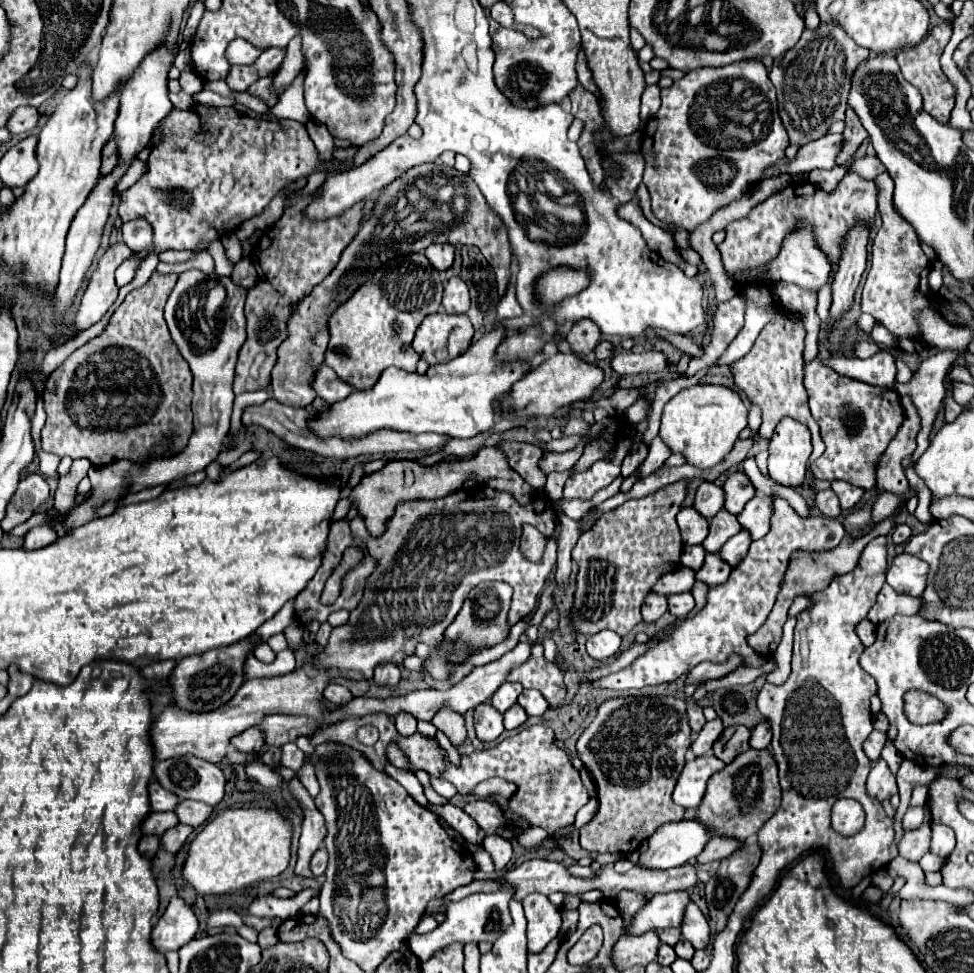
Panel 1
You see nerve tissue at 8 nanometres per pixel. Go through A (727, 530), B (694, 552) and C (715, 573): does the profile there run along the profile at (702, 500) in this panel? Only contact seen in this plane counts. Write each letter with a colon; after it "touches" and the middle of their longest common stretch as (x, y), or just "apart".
A: touches (716, 513)
B: apart
C: apart

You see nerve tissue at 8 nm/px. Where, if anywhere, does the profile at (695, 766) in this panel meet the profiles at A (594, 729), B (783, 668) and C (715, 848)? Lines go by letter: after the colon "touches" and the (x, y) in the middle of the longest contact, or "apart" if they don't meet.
A: touches (675, 786)
B: apart
C: apart

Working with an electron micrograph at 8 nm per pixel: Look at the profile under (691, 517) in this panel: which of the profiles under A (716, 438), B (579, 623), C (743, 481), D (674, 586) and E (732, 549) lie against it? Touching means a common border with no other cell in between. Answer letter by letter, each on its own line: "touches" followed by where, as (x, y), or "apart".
A: apart
B: touches (679, 526)
C: apart
D: apart
E: apart

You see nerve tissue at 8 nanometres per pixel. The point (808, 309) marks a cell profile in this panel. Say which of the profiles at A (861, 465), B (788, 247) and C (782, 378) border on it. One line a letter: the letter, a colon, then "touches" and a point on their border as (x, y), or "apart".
A: touches (816, 351)
B: touches (797, 285)
C: touches (803, 325)

